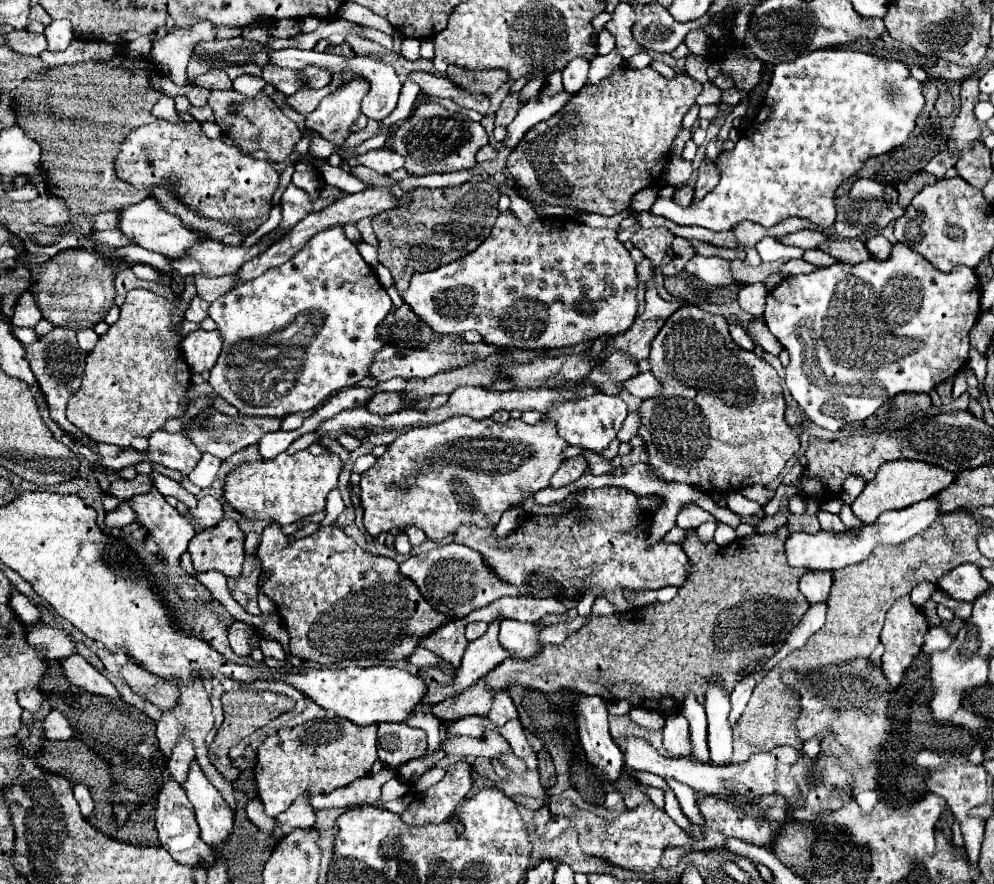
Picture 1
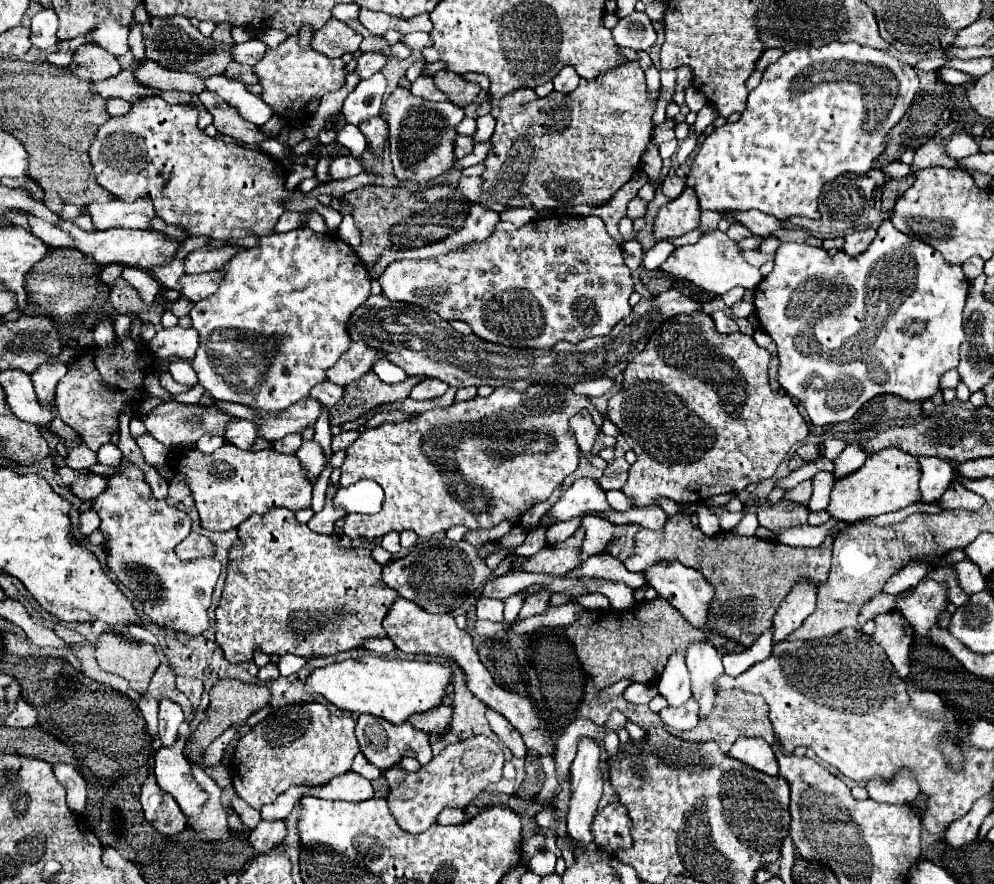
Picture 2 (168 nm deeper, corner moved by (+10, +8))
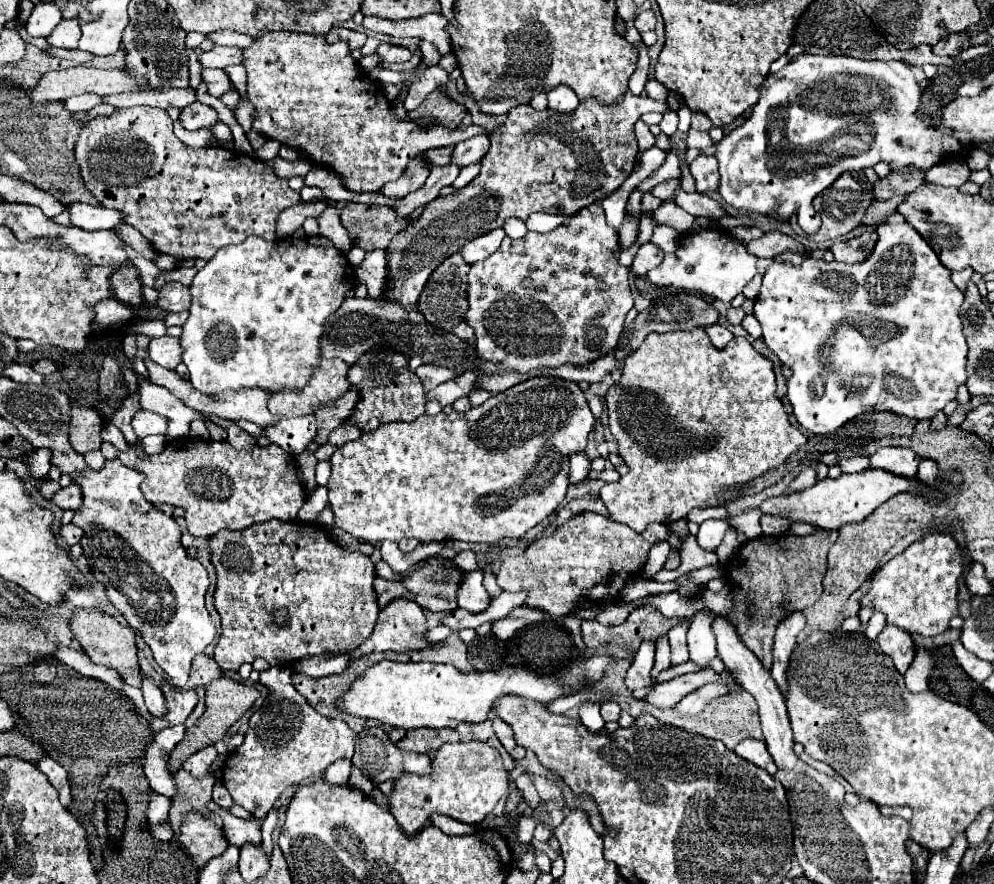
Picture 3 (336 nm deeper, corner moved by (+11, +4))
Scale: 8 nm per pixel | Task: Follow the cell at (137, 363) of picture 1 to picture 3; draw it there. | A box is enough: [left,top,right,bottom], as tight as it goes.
[69,406,103,454]

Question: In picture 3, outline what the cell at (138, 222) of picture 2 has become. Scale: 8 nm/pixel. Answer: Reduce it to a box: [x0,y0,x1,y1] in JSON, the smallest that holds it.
[67,202,121,230]

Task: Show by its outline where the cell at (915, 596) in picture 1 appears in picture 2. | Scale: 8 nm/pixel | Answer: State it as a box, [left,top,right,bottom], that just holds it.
[860,592,904,626]

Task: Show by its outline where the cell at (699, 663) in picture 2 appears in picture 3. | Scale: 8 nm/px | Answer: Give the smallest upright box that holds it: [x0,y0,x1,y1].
[687,610,717,666]

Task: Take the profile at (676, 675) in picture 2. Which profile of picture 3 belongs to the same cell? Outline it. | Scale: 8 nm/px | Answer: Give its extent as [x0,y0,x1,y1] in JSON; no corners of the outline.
[667,618,691,666]

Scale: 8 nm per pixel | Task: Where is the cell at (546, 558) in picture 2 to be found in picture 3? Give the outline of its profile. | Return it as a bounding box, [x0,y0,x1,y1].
[496,512,669,616]

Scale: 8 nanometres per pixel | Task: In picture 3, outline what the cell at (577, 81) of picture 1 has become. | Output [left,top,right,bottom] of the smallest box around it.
[547,84,579,112]

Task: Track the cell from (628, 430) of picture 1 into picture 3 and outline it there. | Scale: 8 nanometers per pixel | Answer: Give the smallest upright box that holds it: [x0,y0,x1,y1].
[327,376,593,544]

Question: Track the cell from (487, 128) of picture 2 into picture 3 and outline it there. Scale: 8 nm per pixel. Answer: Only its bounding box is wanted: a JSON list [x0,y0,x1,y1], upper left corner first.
[451,136,489,168]

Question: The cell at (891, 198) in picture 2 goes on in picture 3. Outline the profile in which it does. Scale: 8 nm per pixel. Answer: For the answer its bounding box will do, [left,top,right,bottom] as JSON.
[863,198,901,228]

